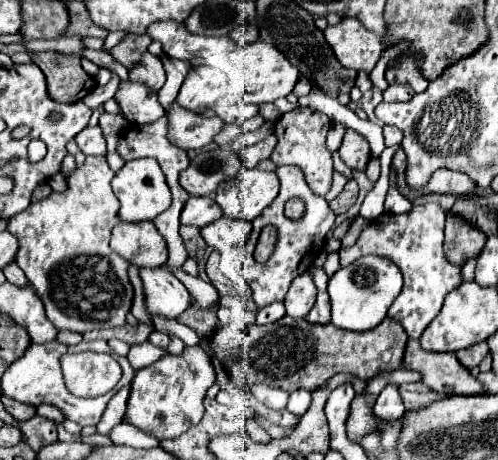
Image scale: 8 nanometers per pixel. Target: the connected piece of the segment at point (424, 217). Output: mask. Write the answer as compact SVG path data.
M438 204L414 206L408 214L390 214L384 212L376 220L370 222L356 240L352 248L340 250L340 264L348 266L360 256L376 254L390 258L404 276L404 288L398 298L392 302L388 310L388 318L400 322L410 338L420 338L424 328L438 316L442 308L442 300L448 292L460 286L460 268L446 262L442 252L444 240L444 220L446 212Z

